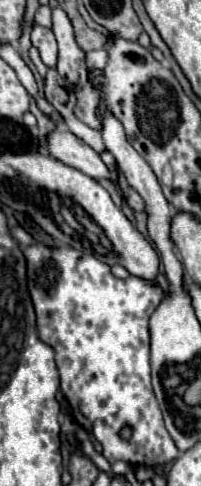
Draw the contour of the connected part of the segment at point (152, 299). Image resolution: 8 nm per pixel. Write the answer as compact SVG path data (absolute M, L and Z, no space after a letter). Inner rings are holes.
M34 244L34 246L28 246L24 248L24 256L28 260L28 288L30 288L30 296L32 296L32 302L34 302L34 308L36 308L36 322L38 322L38 336L42 342L46 342L48 346L54 348L56 352L56 366L58 366L58 372L60 372L60 388L64 392L64 396L68 398L70 406L72 406L72 416L78 420L80 426L84 426L86 430L90 430L96 440L102 444L102 454L110 460L110 462L116 462L116 460L124 460L124 462L132 462L132 464L146 464L146 466L154 466L154 464L166 464L170 460L174 460L178 456L178 450L164 426L164 420L162 420L162 412L158 408L158 402L154 398L154 392L152 392L152 384L150 384L150 334L148 334L148 320L150 320L150 314L156 310L156 306L160 304L162 300L162 290L160 286L152 284L152 282L144 282L140 278L126 278L126 280L118 280L112 276L110 272L110 266L84 254L84 252L78 252L78 250L72 250L72 248L48 248L44 244ZM130 426L132 428L132 436L130 440L124 440L120 436L120 430Z

